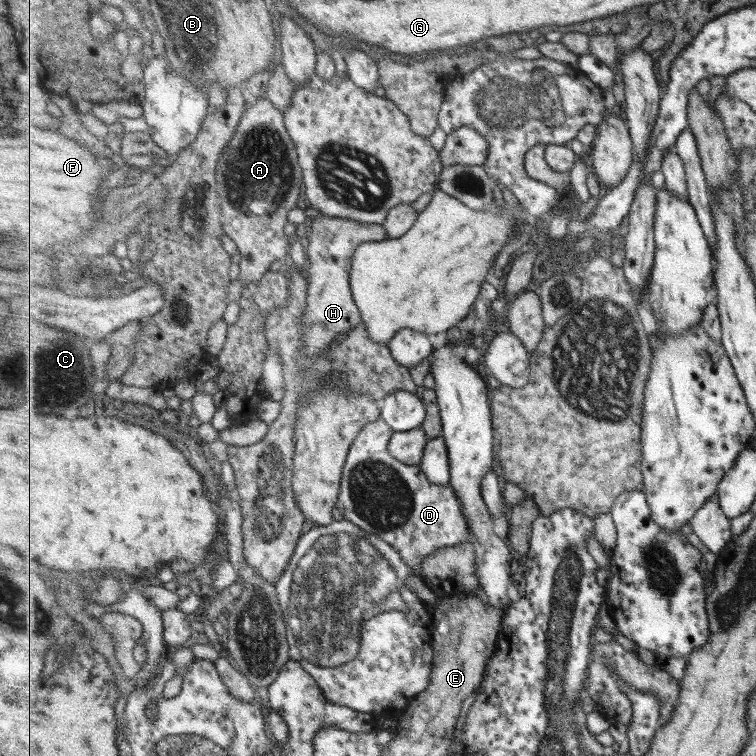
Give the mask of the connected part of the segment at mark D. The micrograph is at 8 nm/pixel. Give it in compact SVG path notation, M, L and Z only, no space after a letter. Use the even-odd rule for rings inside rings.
M383 418L366 424L359 432L342 472L342 494L337 507L343 518L393 545L406 563L420 573L423 559L439 547L475 542L475 538L455 488L451 484L435 484L420 465L403 464L391 456L393 435L395 430Z

